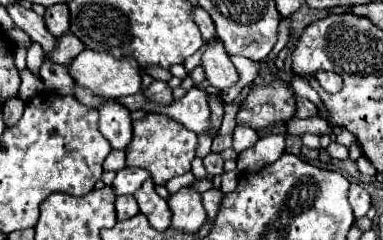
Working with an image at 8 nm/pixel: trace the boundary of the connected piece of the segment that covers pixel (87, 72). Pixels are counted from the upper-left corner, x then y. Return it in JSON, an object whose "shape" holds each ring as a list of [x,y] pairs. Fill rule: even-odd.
{"shape":[[[82,51],[68,67],[72,79],[100,97],[122,97],[140,91],[142,69],[134,59],[116,59],[100,51]]]}

